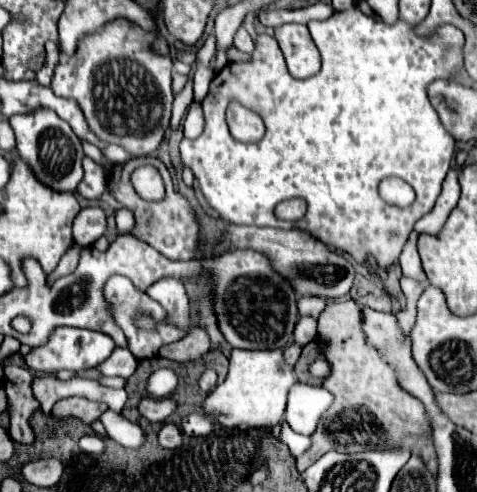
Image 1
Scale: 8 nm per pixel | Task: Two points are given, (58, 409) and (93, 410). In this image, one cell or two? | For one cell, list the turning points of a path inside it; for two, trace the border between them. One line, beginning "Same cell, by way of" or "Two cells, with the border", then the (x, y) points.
Same cell, by way of (76, 410)

